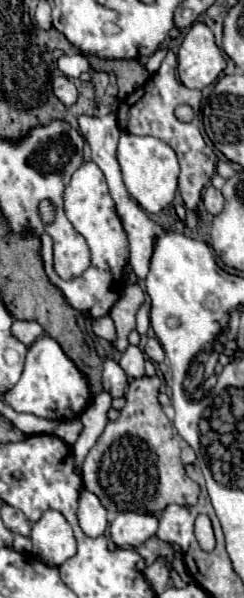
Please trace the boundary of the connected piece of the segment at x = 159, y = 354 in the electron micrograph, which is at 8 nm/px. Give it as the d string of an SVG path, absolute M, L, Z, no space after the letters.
M149 338L149 340L147 340L145 354L147 354L151 360L155 360L157 364L161 364L161 362L165 360L165 350L163 350L163 346L159 344L157 338Z

